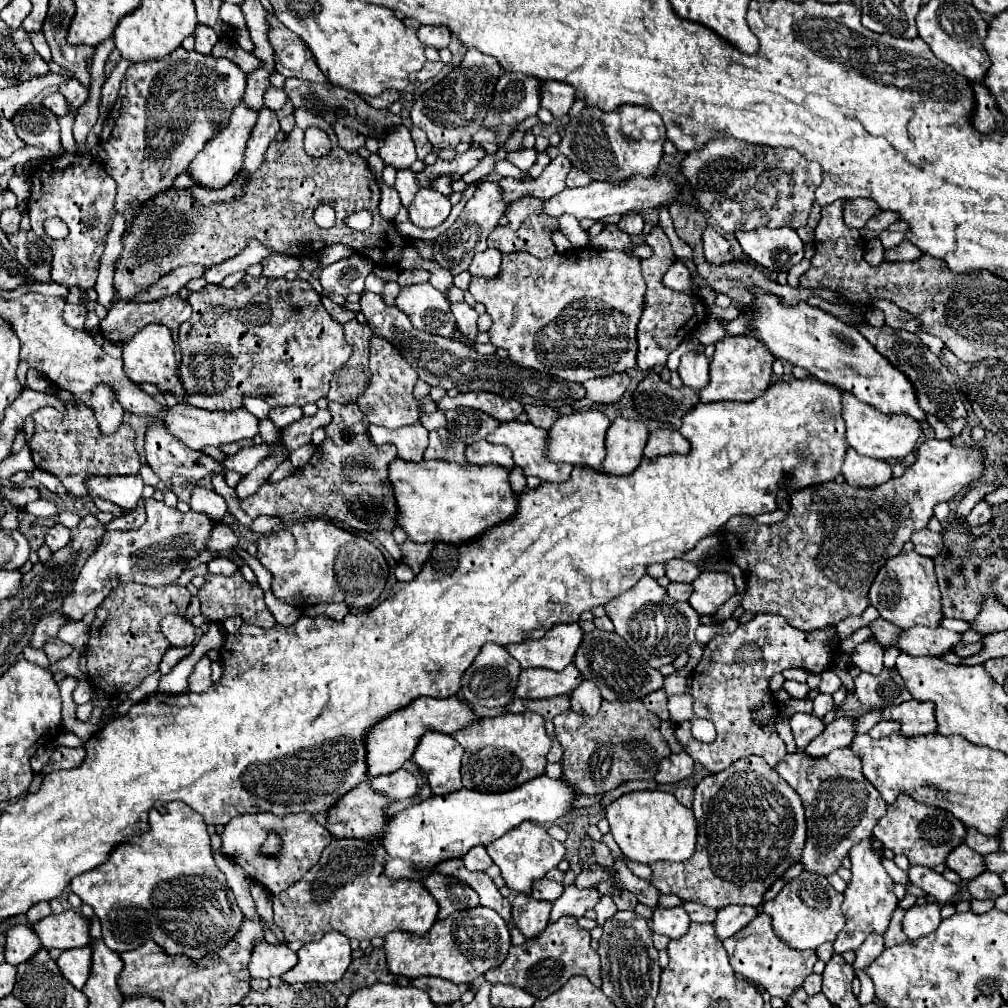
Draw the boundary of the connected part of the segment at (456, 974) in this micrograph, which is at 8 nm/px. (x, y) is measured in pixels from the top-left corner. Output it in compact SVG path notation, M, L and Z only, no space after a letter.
M478 905L474 911L456 911L450 917L436 921L424 937L394 931L388 933L384 941L388 969L394 975L406 975L410 979L436 975L452 983L468 983L504 961L510 949L510 929L496 911Z

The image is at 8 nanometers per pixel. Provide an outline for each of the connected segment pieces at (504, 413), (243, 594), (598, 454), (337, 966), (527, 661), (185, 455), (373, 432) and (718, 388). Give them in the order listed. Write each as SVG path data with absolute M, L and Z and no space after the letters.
M470 391L470 393L460 393L458 397L442 397L438 401L438 409L446 411L446 409L456 409L456 407L472 407L472 409L480 409L484 413L488 413L490 417L496 417L498 421L512 421L516 419L522 411L524 405L516 399L504 399L500 395L494 393L486 393L486 391Z
M234 573L230 577L224 575L206 575L206 583L198 591L200 603L202 603L202 615L206 615L214 623L222 623L226 617L240 615L246 623L270 629L276 621L272 613L264 605L264 591L258 585L250 585L242 573Z
M592 409L586 413L572 413L572 415L562 415L548 431L548 451L546 457L556 461L556 463L570 463L570 465L588 465L592 469L600 469L602 461L606 457L604 449L604 437L610 427L610 419Z
M338 931L326 933L316 943L306 943L298 951L298 965L282 975L284 983L328 983L340 981L350 965L350 943Z
M560 623L554 625L542 639L512 643L506 645L506 649L520 663L522 669L544 667L552 671L562 671L574 661L582 637L584 631L578 623Z
M154 421L154 423L148 425L146 439L144 439L144 453L146 453L148 465L152 467L152 471L164 483L168 483L174 475L184 477L184 479L194 479L194 481L200 481L200 479L212 477L212 475L226 475L222 463L218 463L216 459L212 459L210 455L206 455L202 451L188 449L178 437L174 437L172 433L168 433L168 429L164 427L164 423L160 423L160 421Z
M420 423L400 427L400 429L384 429L384 427L370 425L368 435L370 441L376 445L384 445L384 443L396 445L398 457L406 461L420 461L428 447L428 431Z
M726 335L716 343L716 353L710 363L710 383L700 391L700 401L702 403L752 401L760 397L774 379L772 363L774 363L772 353L768 353L766 345L756 341L752 335L740 335L740 337Z

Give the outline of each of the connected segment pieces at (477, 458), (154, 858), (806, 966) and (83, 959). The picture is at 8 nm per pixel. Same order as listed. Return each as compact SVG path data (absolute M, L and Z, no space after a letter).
M486 439L466 447L466 461L474 463L474 465L494 463L494 465L500 465L504 469L512 469L514 467L510 449L504 449L504 445L492 445Z
M172 801L166 813L158 809L148 811L148 833L142 837L130 837L120 843L110 857L92 871L86 871L70 881L70 891L76 893L82 903L90 905L102 923L102 941L114 951L136 949L146 941L152 941L170 953L170 957L186 955L194 965L208 953L220 951L240 931L244 915L236 905L232 889L226 885L224 873L212 859L210 835L204 819L182 801Z
M760 913L750 925L740 929L734 937L724 941L724 947L730 957L730 965L736 973L740 973L744 979L758 983L764 987L772 997L788 999L798 987L802 987L804 979L812 973L814 963L818 961L816 951L796 951L790 945L784 945L780 937L772 931L772 919L766 913Z
M80 947L80 949L68 949L62 951L62 955L56 959L62 975L76 987L82 989L84 981L90 975L90 965L92 965L92 949L90 947Z

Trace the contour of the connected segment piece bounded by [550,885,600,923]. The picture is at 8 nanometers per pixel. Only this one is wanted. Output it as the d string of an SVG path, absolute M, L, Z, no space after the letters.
M574 885L566 887L564 893L554 901L550 923L558 921L564 915L582 917L588 909L594 909L594 905L600 901L600 893L596 889L578 889Z

